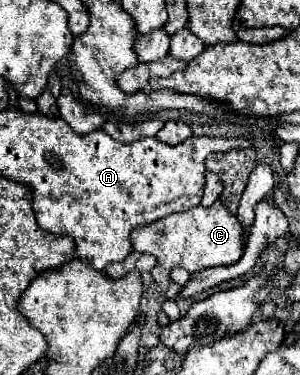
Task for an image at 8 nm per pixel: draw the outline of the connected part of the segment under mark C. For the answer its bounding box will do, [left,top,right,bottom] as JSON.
[132,200,246,272]

